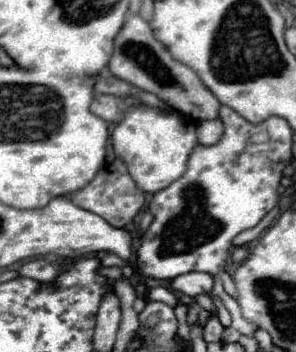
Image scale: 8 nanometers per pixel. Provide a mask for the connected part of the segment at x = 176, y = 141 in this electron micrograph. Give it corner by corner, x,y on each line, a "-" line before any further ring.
141,105
129,107
123,113
121,123
117,123
111,133
111,145
115,155
127,163
137,187
145,193
157,193
185,173
187,159
197,145
197,133
193,131
193,121
185,119
179,111
165,115
155,107

